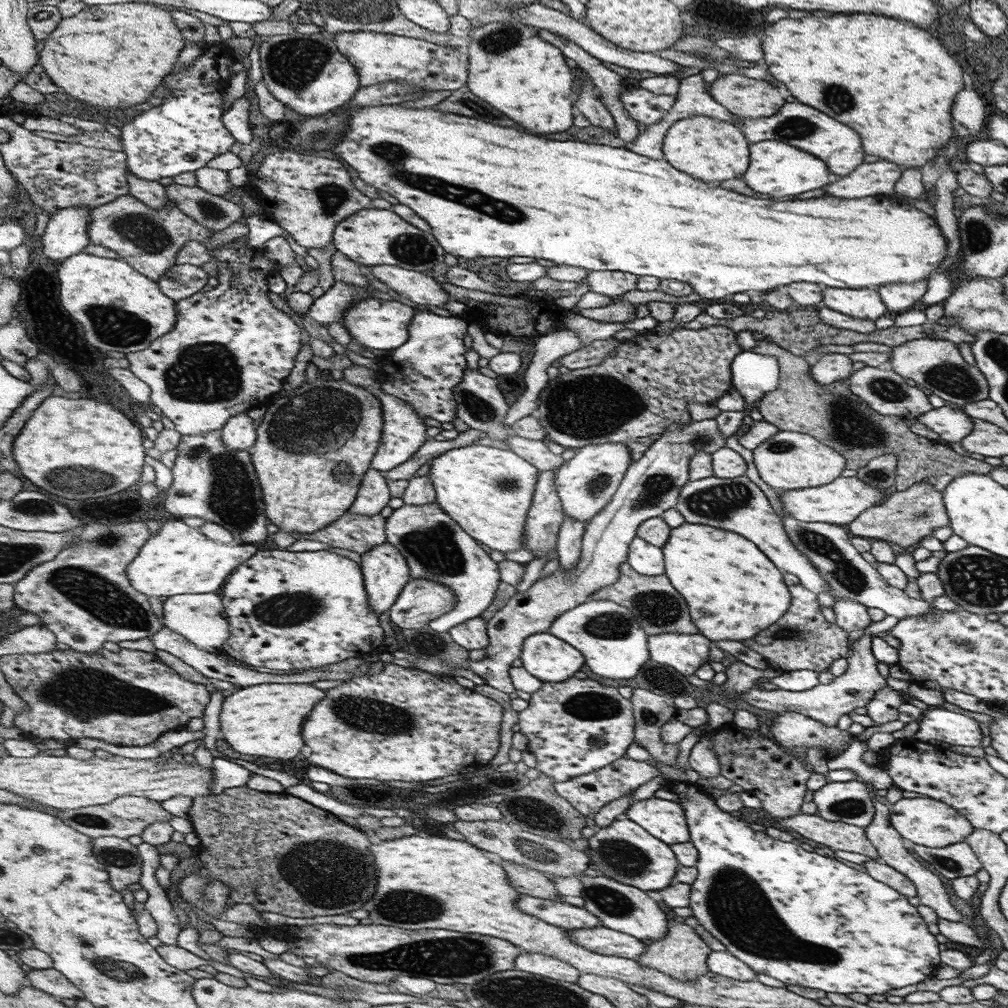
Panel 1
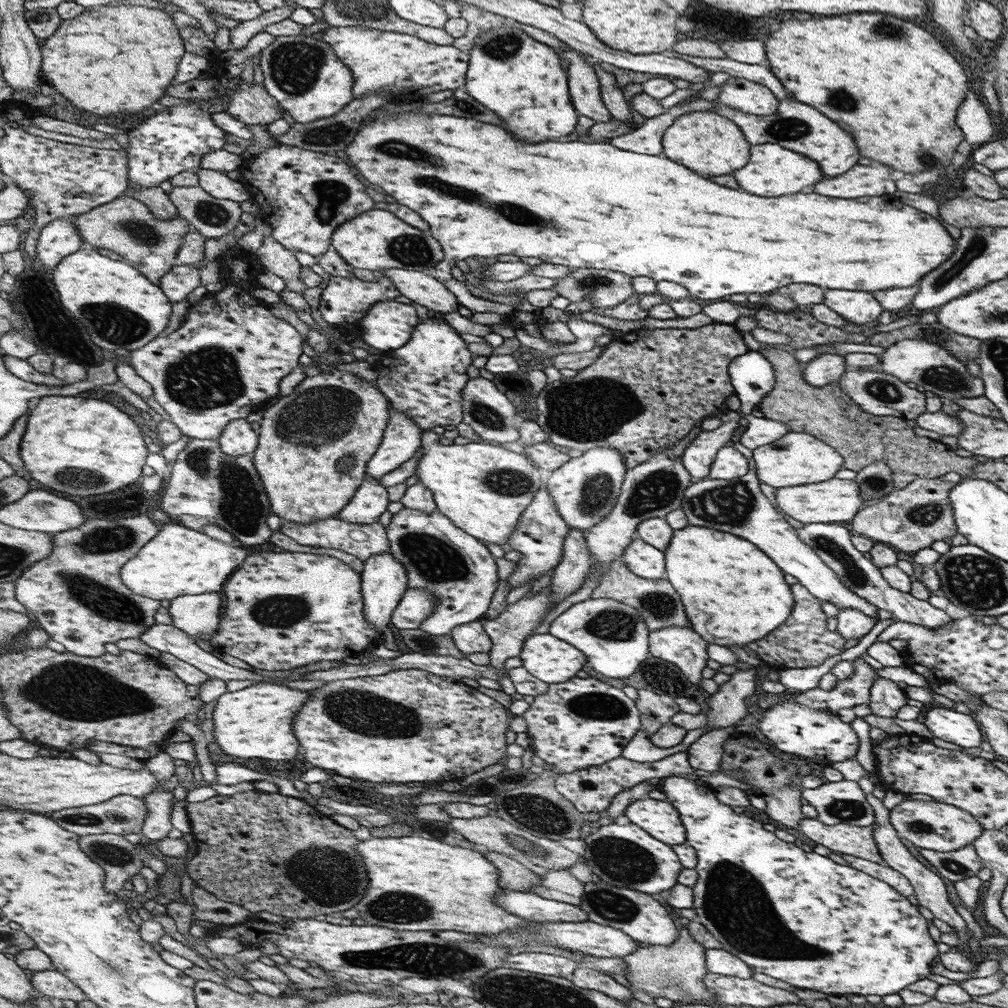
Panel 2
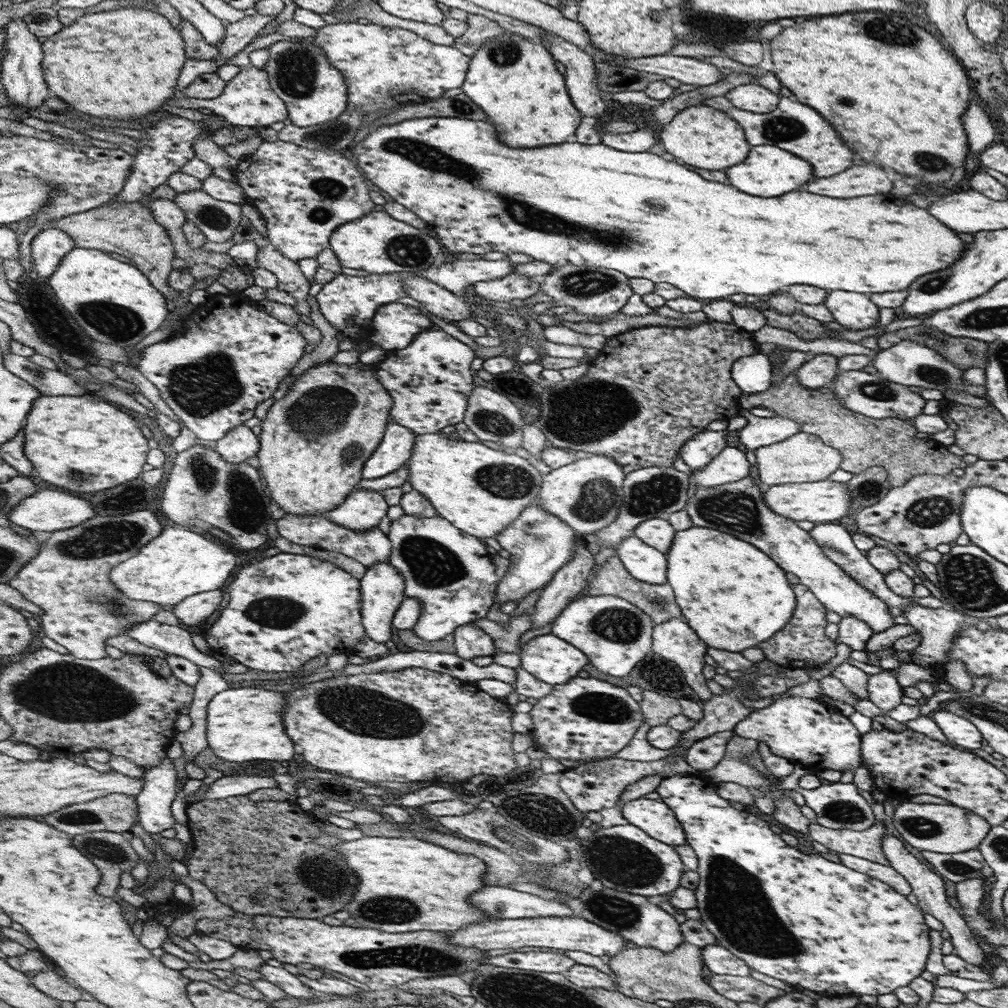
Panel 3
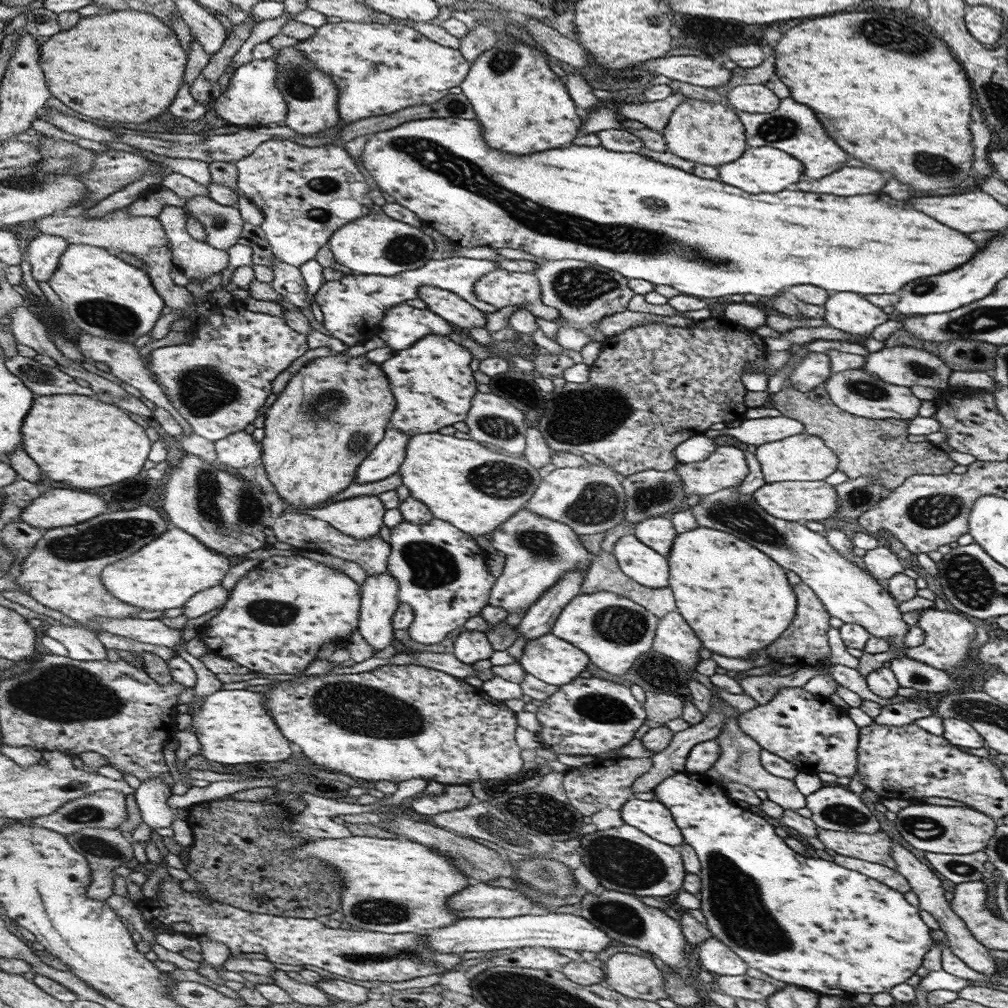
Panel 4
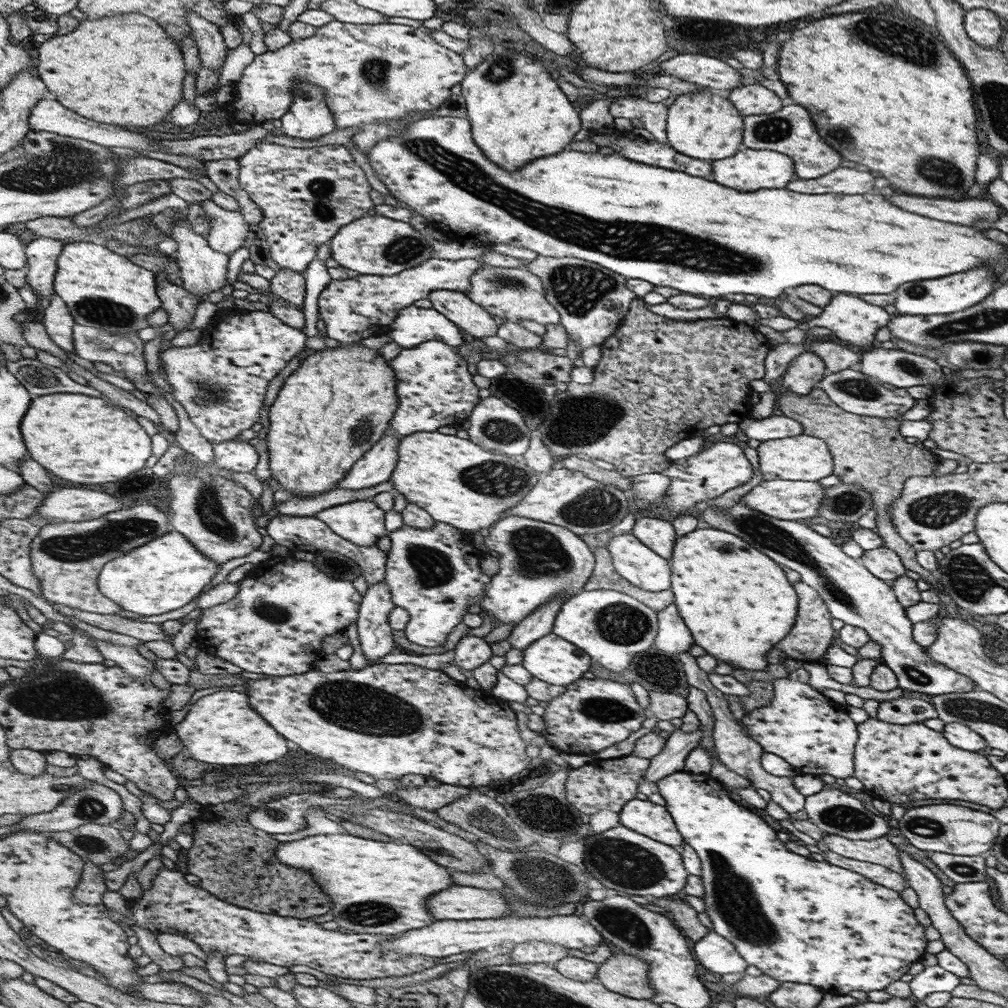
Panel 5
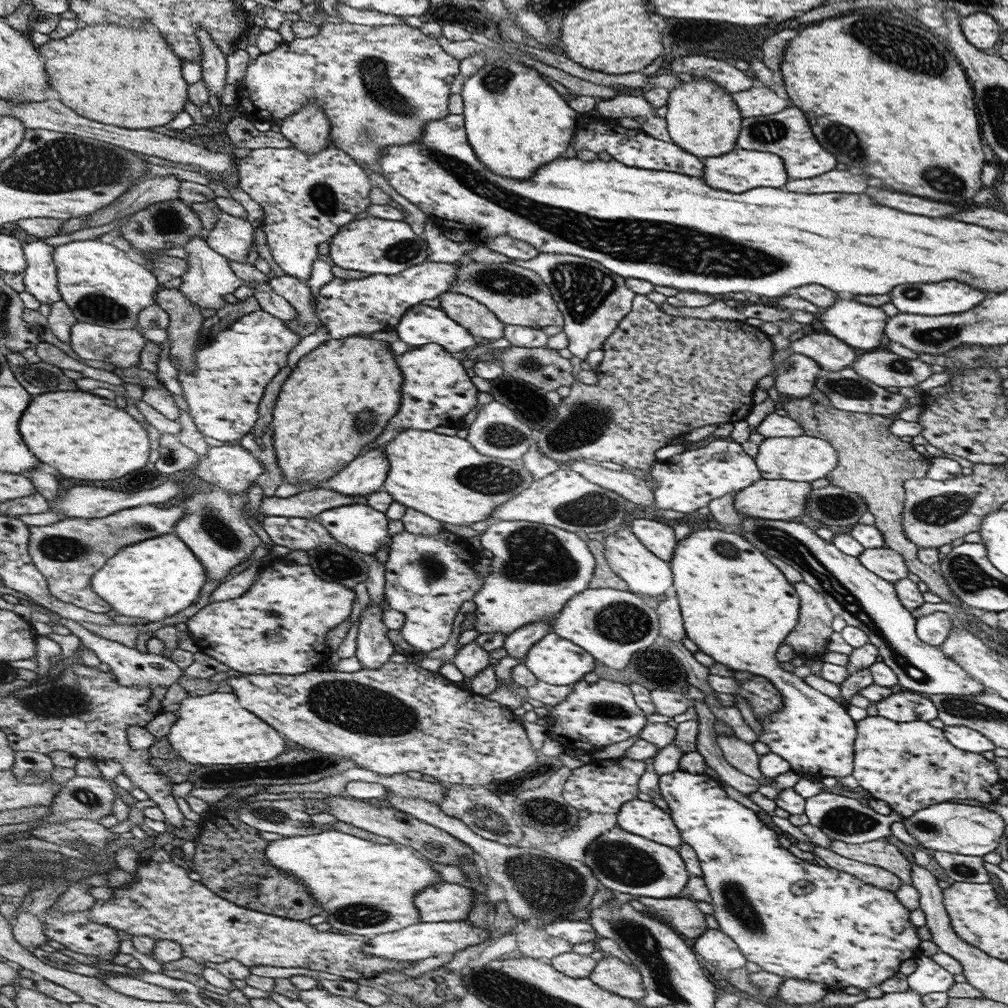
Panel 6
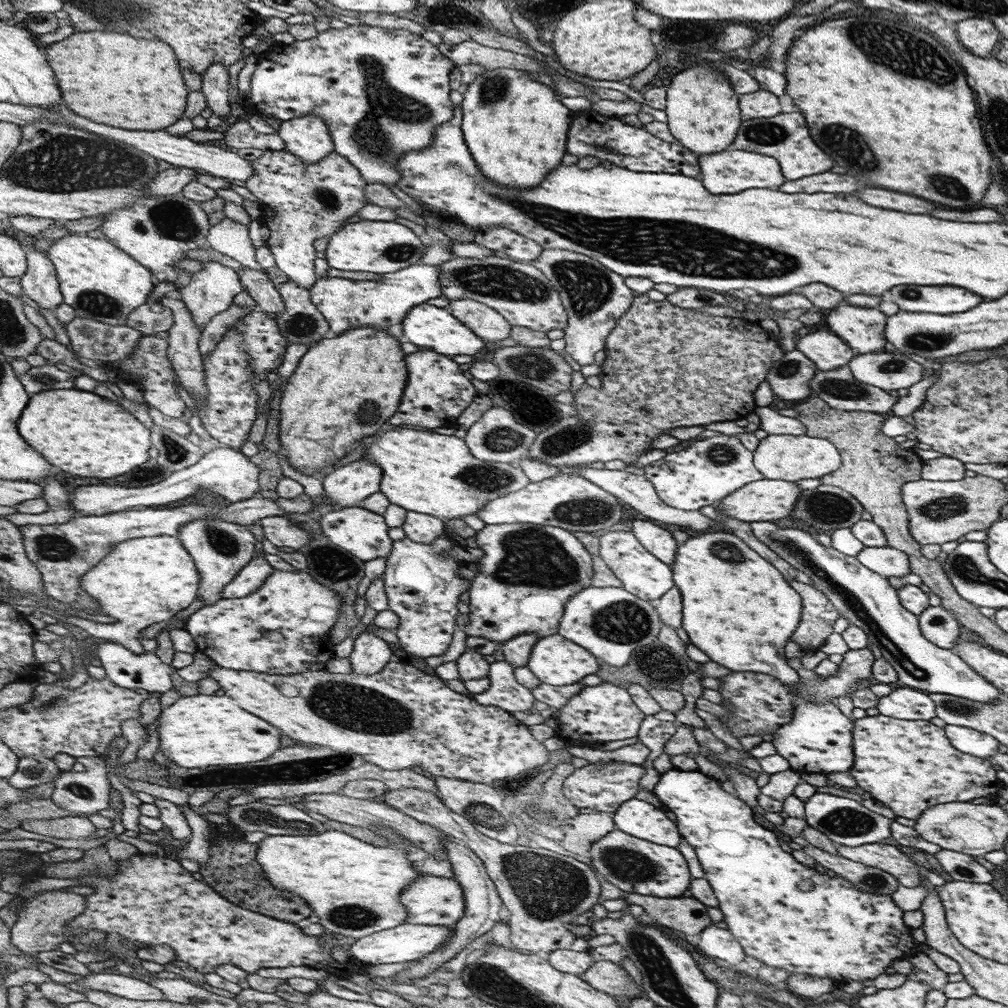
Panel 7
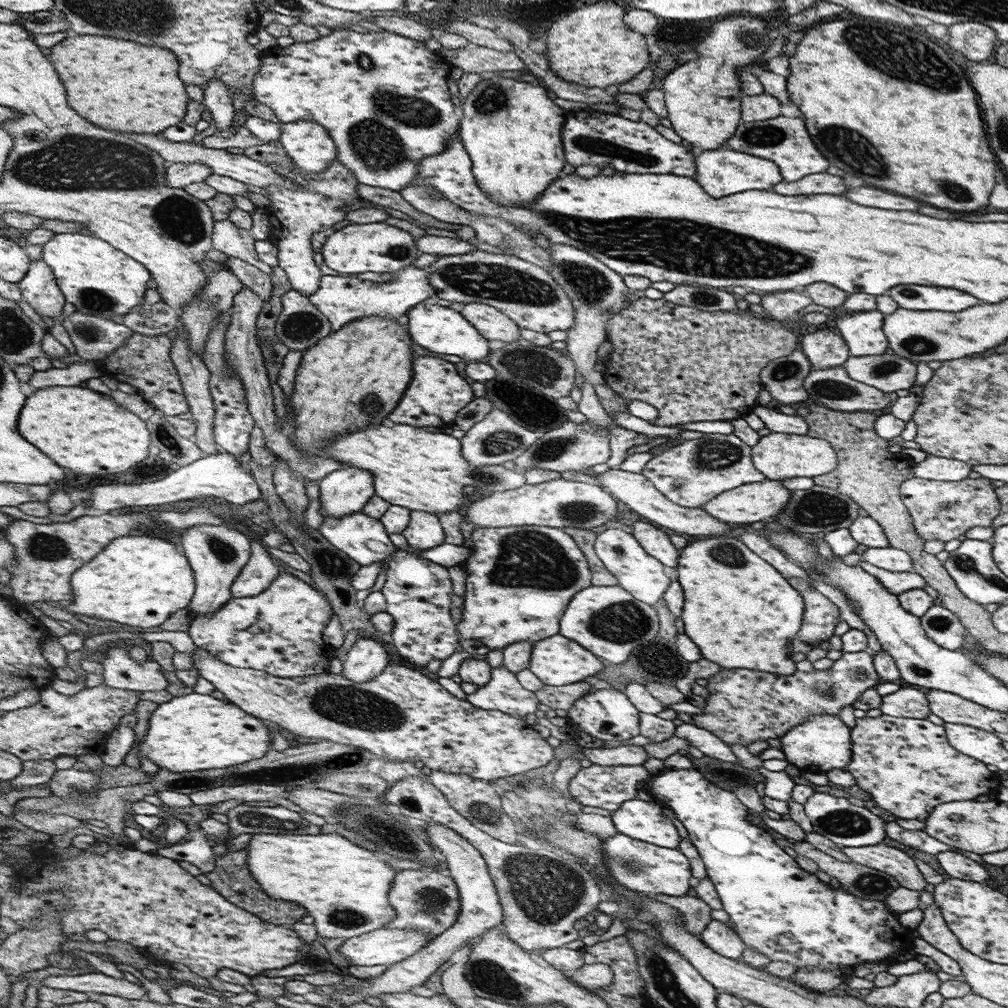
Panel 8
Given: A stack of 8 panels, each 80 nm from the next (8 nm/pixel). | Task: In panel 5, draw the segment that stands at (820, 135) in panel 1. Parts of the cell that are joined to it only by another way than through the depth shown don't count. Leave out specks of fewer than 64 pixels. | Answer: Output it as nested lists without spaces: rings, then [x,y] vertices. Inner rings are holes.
[[[790,100],[784,102],[784,106],[776,112],[761,114],[761,115],[748,115],[743,116],[743,144],[744,147],[751,149],[772,149],[776,152],[788,152],[788,156],[792,156],[792,160],[796,160],[796,176],[798,178],[820,178],[832,170],[836,170],[842,162],[842,156],[830,146],[826,144],[820,136],[818,136],[818,130],[810,118],[810,114],[806,112],[806,108],[798,106],[798,104],[790,104]]]

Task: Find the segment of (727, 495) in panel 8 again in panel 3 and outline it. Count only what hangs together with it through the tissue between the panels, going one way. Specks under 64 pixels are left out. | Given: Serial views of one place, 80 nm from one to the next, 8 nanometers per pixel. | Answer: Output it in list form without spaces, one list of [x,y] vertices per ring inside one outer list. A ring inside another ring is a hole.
[[[830,479],[818,482],[786,483],[770,486],[763,491],[767,506],[790,520],[808,520],[808,522],[832,523],[851,516],[850,491],[846,483]]]

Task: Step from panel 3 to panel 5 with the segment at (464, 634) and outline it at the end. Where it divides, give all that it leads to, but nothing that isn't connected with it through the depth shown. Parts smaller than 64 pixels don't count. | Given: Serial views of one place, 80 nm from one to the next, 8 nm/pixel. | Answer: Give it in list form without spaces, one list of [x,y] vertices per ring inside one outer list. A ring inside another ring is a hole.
[[[464,635],[455,647],[454,664],[468,674],[473,668],[488,662],[493,655],[491,646],[488,646],[484,640],[484,637]]]

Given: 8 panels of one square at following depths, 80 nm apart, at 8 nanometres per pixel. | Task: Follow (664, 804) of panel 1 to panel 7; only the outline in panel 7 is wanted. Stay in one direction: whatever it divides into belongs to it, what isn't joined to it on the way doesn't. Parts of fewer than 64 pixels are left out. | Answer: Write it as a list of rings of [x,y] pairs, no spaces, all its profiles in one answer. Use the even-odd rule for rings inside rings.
[[[636,797],[623,802],[613,813],[613,819],[616,829],[654,844],[677,848],[683,837],[662,810]]]

